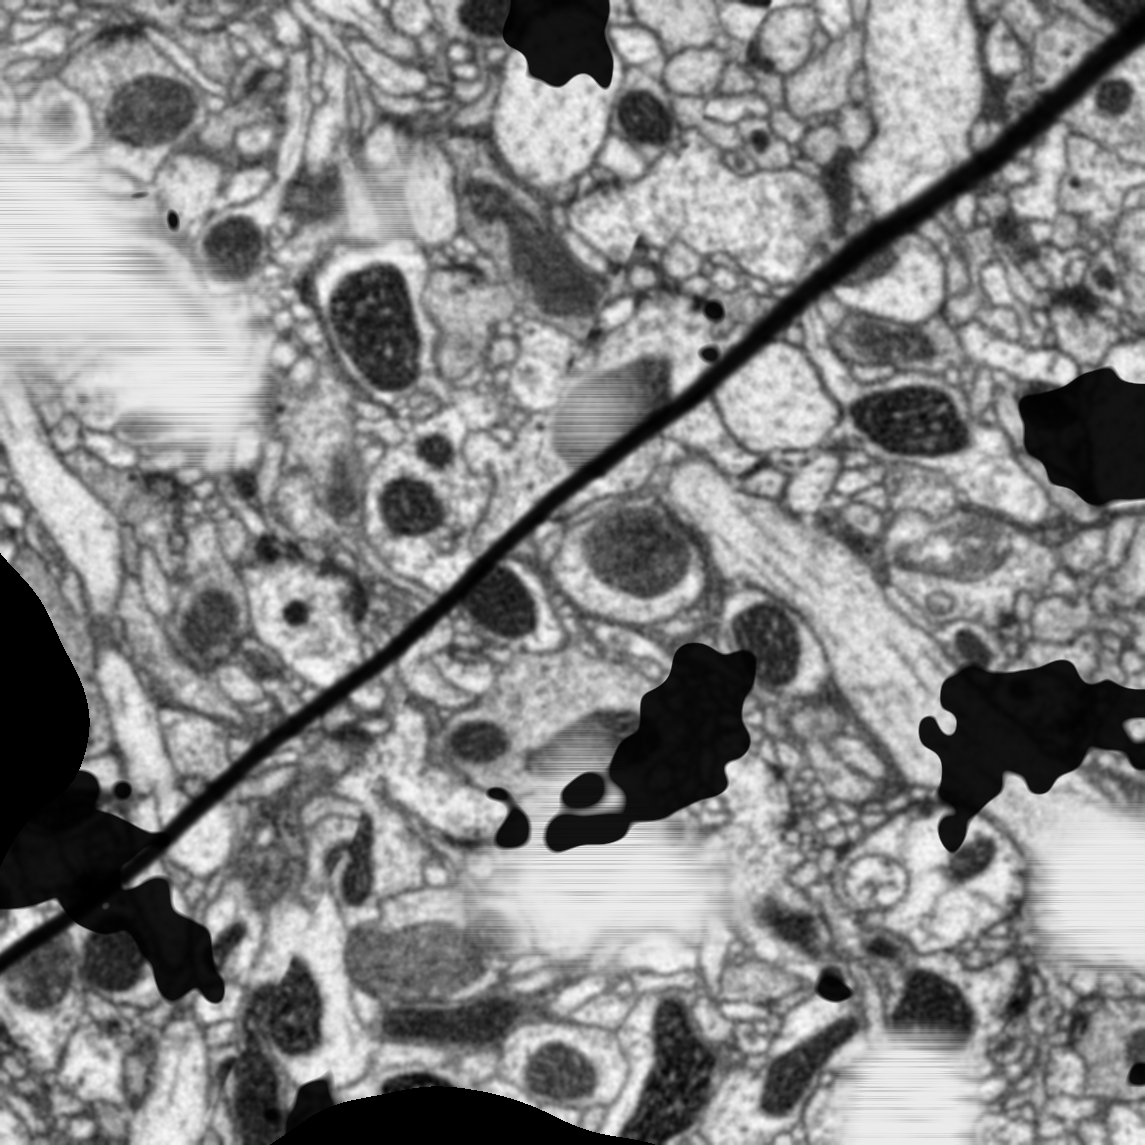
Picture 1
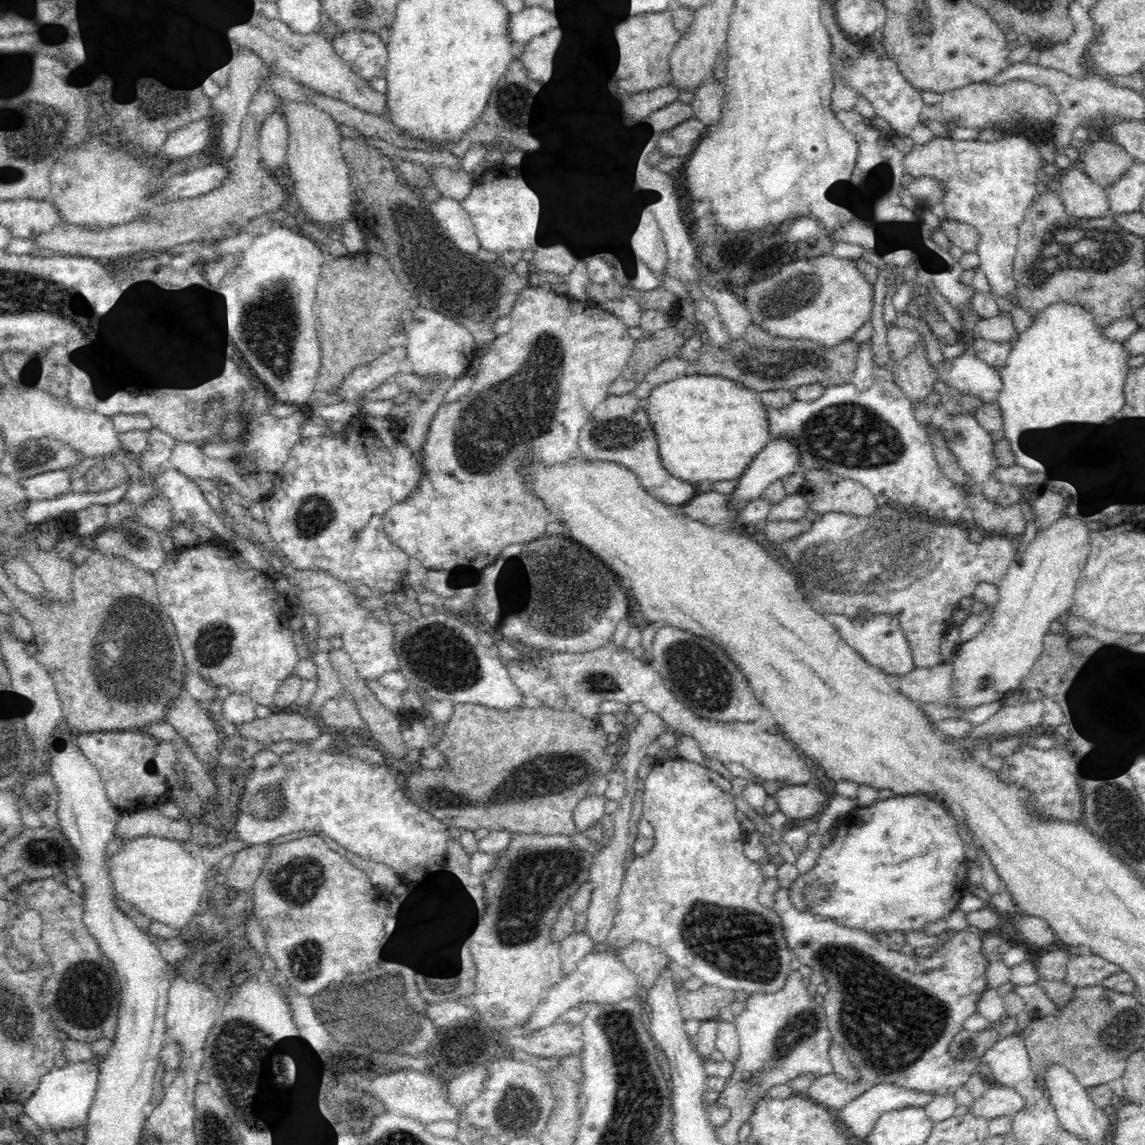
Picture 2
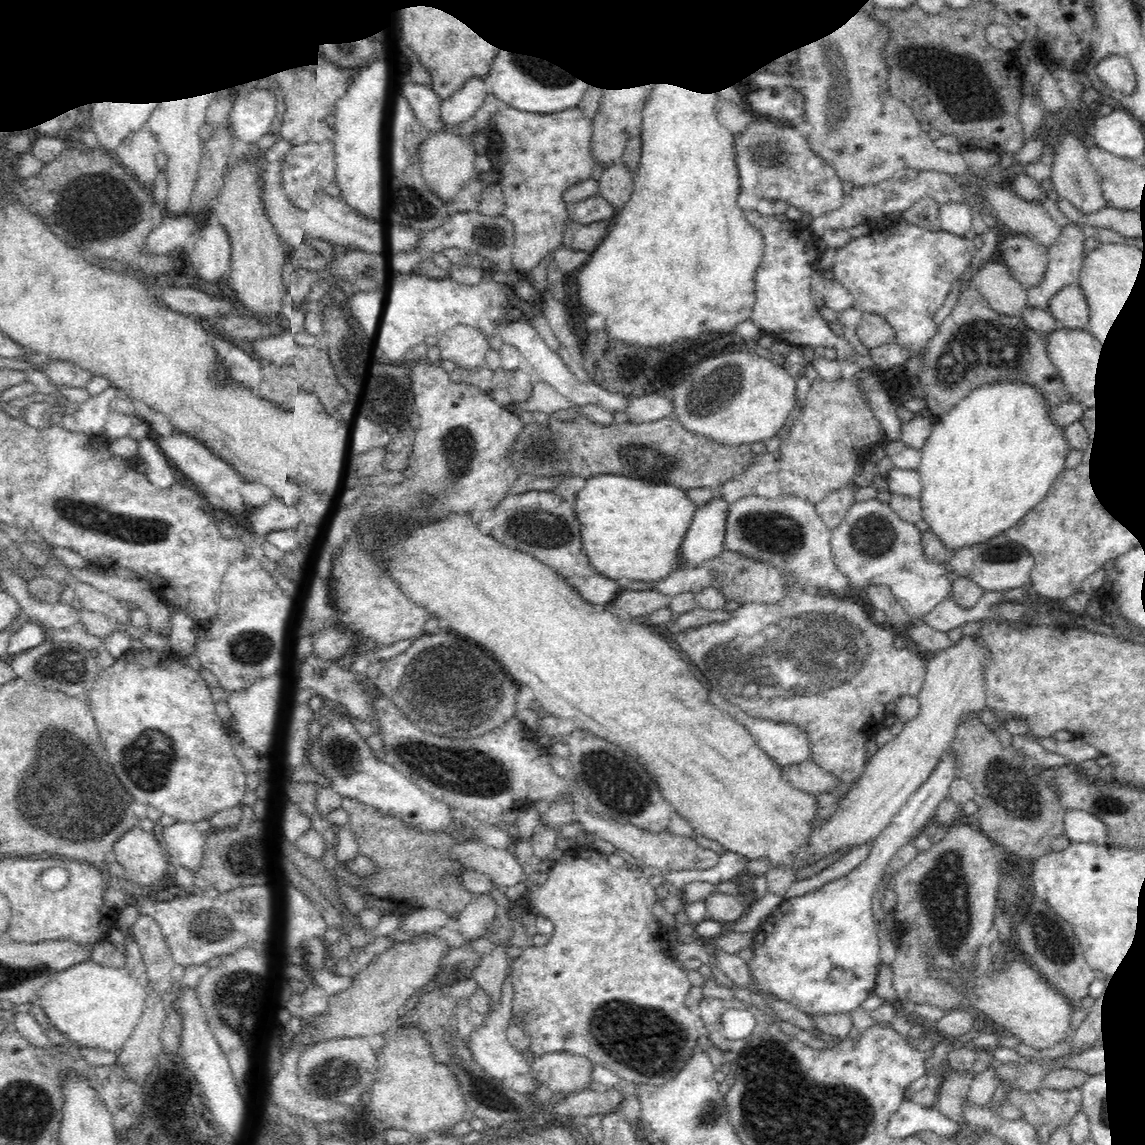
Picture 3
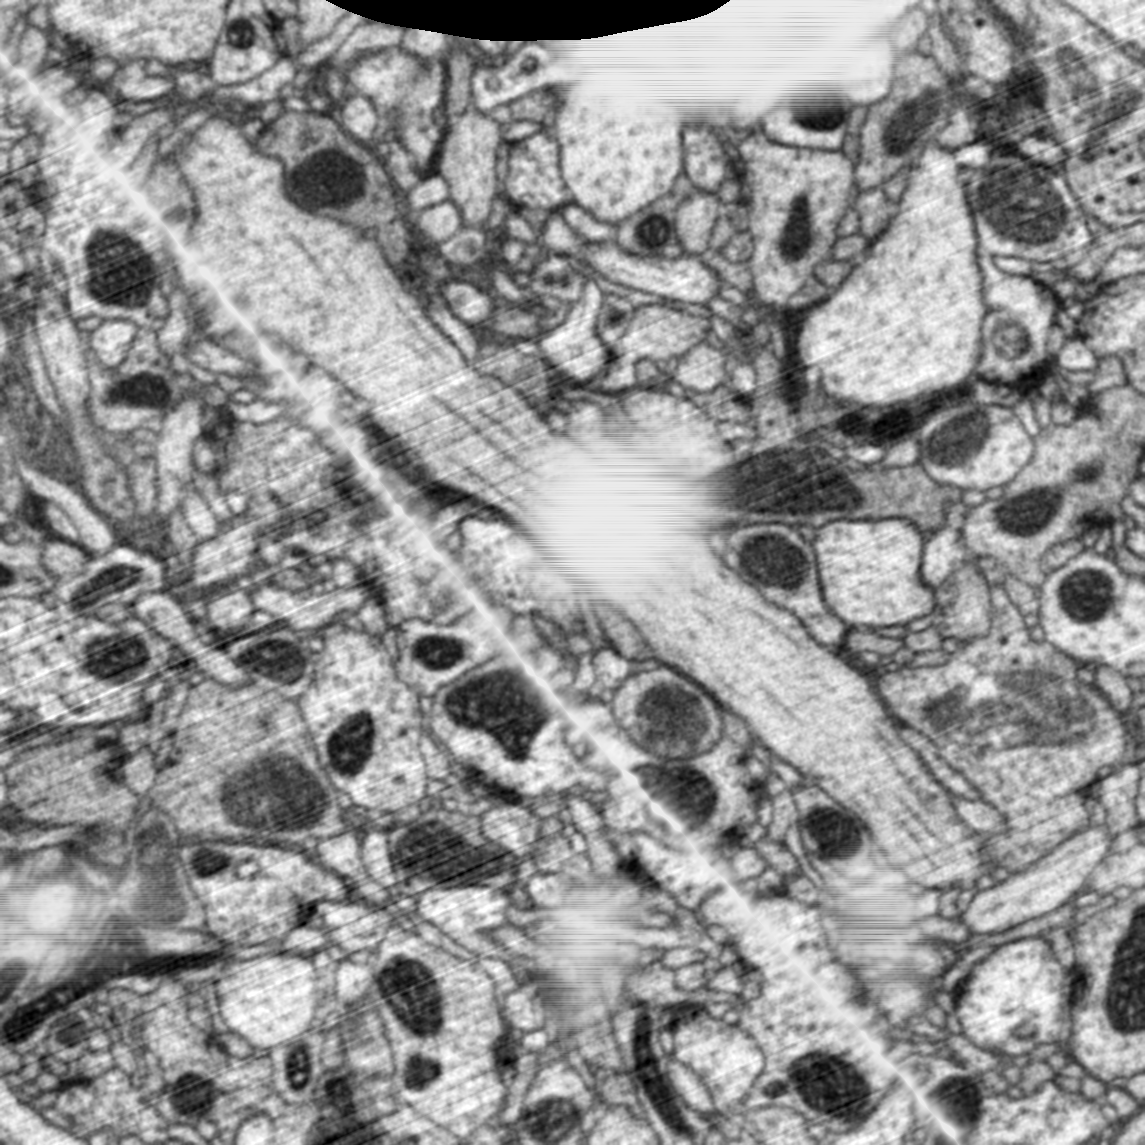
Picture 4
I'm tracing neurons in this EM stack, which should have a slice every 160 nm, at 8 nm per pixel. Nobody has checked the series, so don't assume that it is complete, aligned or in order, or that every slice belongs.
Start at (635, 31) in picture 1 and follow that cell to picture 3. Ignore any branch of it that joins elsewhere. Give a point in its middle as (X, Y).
(465, 103)

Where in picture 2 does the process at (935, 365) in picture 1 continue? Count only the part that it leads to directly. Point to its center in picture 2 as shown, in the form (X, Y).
(760, 362)

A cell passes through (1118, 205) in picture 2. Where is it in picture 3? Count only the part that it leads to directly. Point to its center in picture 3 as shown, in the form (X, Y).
(1065, 255)

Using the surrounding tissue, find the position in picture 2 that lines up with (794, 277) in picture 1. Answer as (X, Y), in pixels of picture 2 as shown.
(666, 272)

